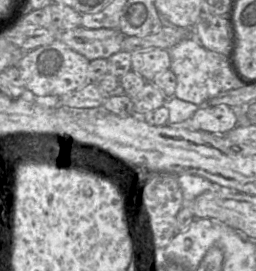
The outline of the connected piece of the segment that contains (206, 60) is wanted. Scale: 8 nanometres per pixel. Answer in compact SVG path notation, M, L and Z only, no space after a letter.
M186 37L170 50L170 70L176 76L177 85L174 96L197 106L205 105L220 93L239 87L223 54L205 49L195 37Z

